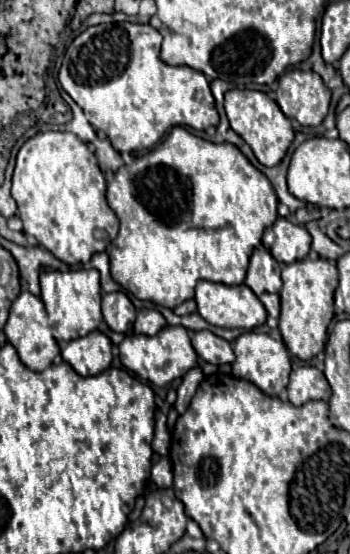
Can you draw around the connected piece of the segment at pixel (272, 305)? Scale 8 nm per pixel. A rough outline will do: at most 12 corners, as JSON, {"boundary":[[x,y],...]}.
{"boundary":[[260,297],[268,315],[278,319],[280,313],[280,297]]}

